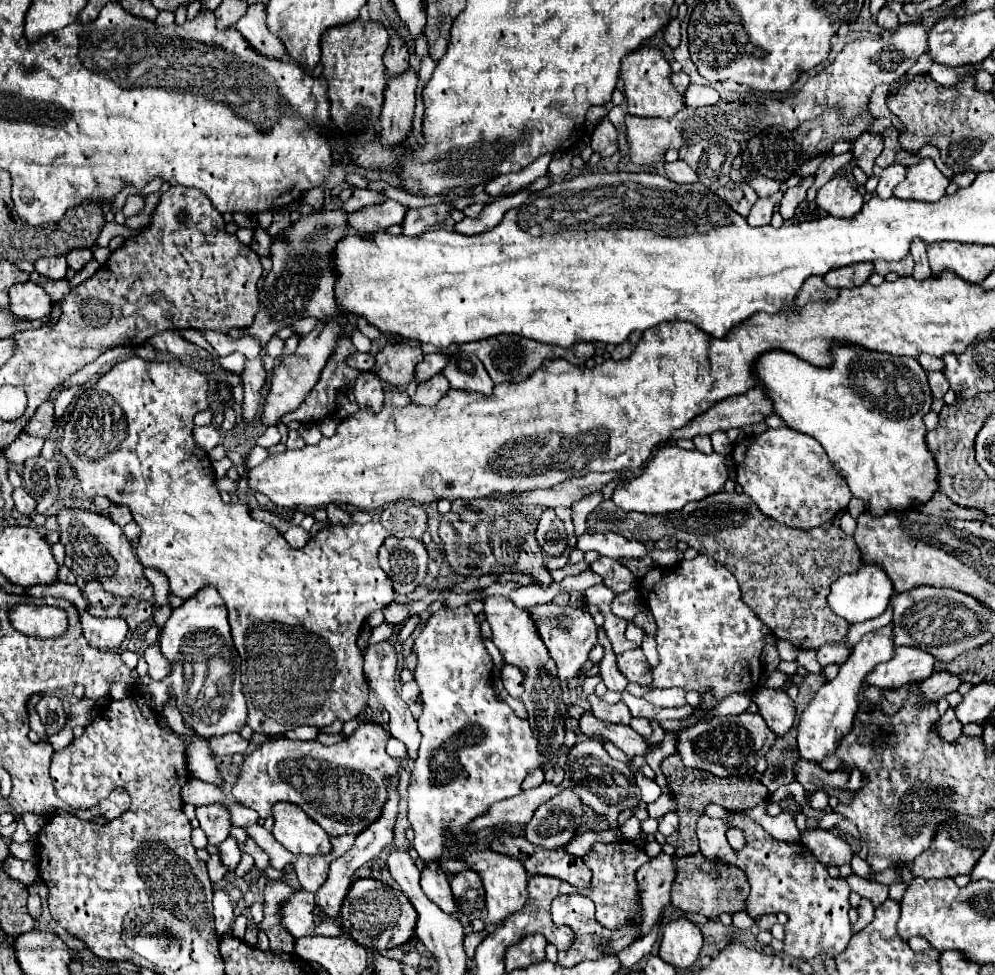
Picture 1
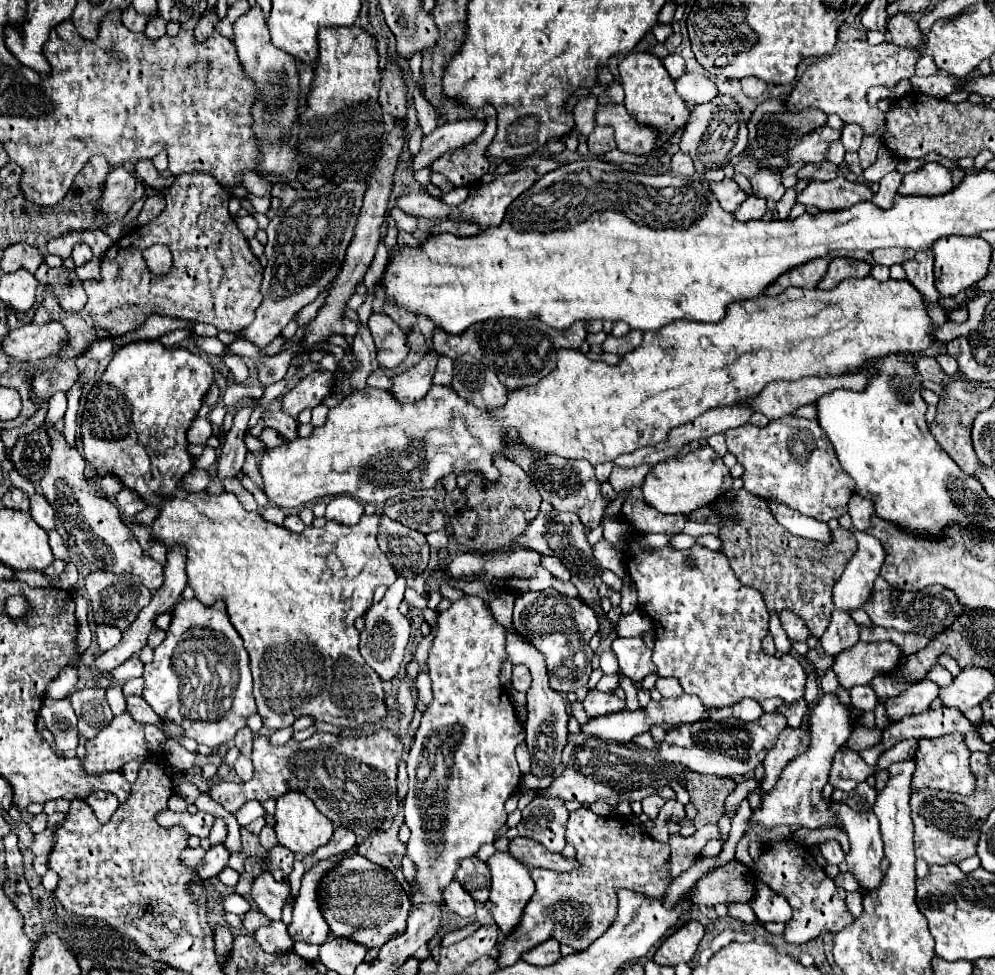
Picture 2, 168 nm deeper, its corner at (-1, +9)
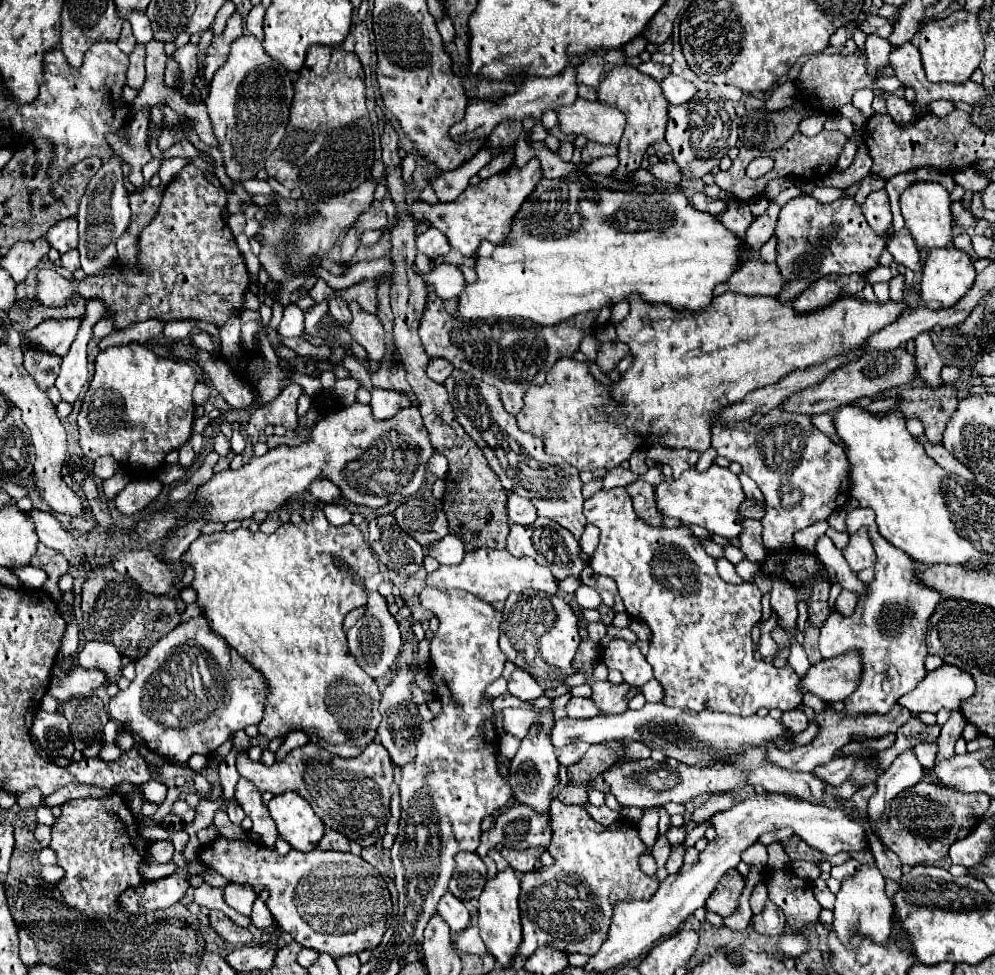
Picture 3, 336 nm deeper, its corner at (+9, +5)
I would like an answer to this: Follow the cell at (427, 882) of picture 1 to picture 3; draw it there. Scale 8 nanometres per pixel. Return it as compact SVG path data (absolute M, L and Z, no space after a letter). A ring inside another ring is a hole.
M447 892L441 900L439 900L439 908L437 912L441 914L441 918L451 926L453 932L461 932L469 926L469 910L465 908L465 904L455 898L451 892Z

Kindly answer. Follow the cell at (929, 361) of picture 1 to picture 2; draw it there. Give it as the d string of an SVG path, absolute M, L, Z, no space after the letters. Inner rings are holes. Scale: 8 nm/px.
M937 354L935 356L935 360L939 362L939 366L945 370L945 374L955 374L957 372L957 362L951 358L951 356L947 356L947 354Z

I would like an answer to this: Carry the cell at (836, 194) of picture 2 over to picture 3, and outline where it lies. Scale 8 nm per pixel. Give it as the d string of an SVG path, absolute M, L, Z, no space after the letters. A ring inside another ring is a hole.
M813 196L791 198L779 214L775 228L777 260L785 286L777 300L783 304L795 300L809 284L831 274L863 274L879 266L879 256L885 248L885 238L875 236L869 228L861 206L853 198L839 198L831 204L821 204Z

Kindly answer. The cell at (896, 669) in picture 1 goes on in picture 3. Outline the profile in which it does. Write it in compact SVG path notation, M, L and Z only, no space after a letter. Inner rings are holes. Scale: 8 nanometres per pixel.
M847 652L833 660L821 660L813 664L805 678L799 682L801 694L819 696L823 702L833 704L845 700L853 688L859 686L861 660L857 652Z

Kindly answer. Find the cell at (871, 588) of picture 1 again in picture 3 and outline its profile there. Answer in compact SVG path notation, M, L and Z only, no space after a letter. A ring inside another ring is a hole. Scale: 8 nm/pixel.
M865 528L849 536L849 544L843 548L843 556L853 572L859 572L875 564L875 550L869 540L869 532L865 532Z

